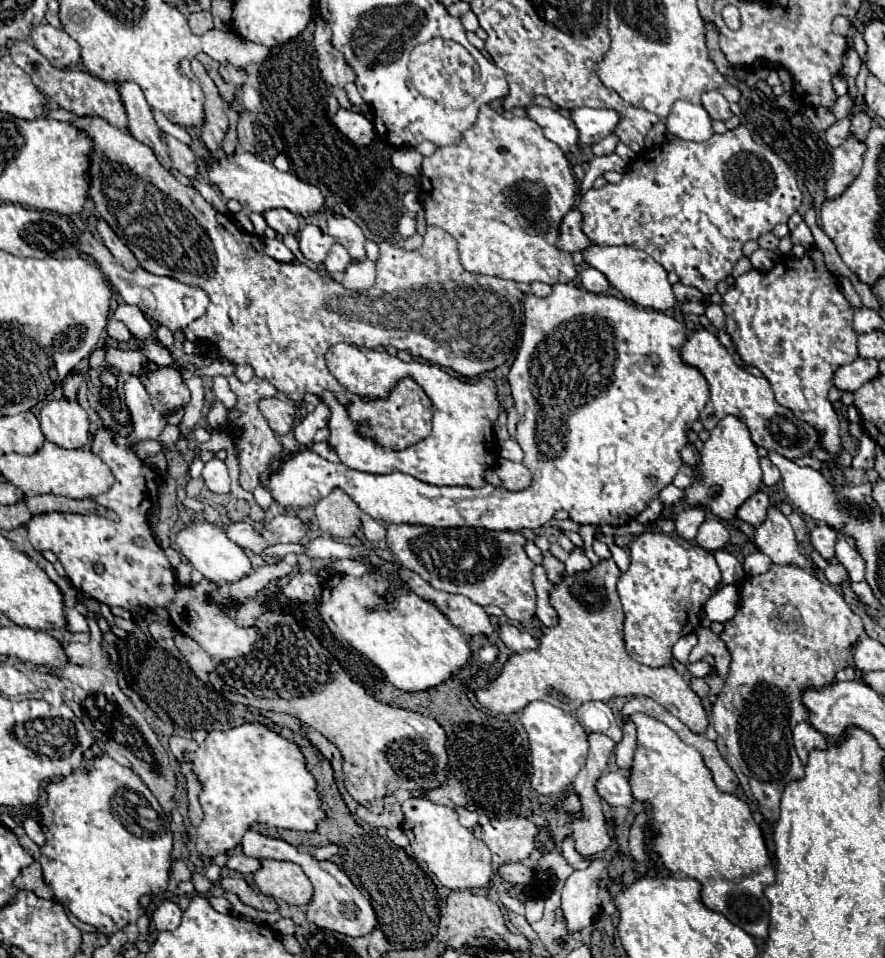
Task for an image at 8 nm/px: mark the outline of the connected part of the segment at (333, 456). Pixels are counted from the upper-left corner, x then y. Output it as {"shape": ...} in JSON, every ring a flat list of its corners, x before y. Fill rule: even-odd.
{"shape":[[313,443,311,449,313,449,315,453,319,453,323,459,327,459,327,461,331,461,331,463,339,463,337,453,335,453,327,443]]}

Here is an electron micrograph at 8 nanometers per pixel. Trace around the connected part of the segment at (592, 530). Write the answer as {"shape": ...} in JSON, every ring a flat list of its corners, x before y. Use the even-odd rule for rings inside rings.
{"shape":[[582,525,579,530,579,534,581,535,584,542,584,551,585,555,591,559,591,563,593,565,597,565,601,559,593,553,592,544,594,541,594,536,597,533,597,527,592,525]]}

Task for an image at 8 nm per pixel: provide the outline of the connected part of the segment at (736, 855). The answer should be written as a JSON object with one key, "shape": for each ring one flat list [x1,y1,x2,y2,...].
{"shape":[[637,713,633,721,637,725,637,753,629,779,633,797,651,801,653,813,649,823,655,831,653,851,659,855,659,861,673,873,685,873,687,877,697,879,703,885,701,899,709,909,723,913,749,935,765,939,769,929,769,901,763,895,763,889,775,881,775,869,749,805,731,793,721,793,715,787,709,769,703,765,701,753,685,745,667,725,643,713]]}

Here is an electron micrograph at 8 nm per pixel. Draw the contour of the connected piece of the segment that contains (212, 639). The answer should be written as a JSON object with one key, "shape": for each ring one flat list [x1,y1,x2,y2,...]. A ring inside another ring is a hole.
{"shape":[[105,427,95,433,91,451,99,455,115,475,115,485,107,493,99,495,97,503,113,509,119,515,119,521,111,521,99,515,73,513,35,515,27,523,31,545,37,551,53,551,65,567,67,577,75,589,87,593,99,603,105,603,109,607,123,607,131,611,135,619,147,615,149,611,165,609,171,617,171,623,181,633,175,635,175,642,173,638,165,639,164,645,167,649,174,649,177,645,199,679,207,679,207,675,215,671,215,663,225,663,229,659,251,653,259,637,259,629,239,627,229,617,229,613,217,607,211,601,213,589,217,589,217,585,209,579,181,587,175,579,169,559,155,541,153,531,147,525,147,511,157,499,159,475,151,471,143,461,139,461,131,447,115,445,111,431]]}

